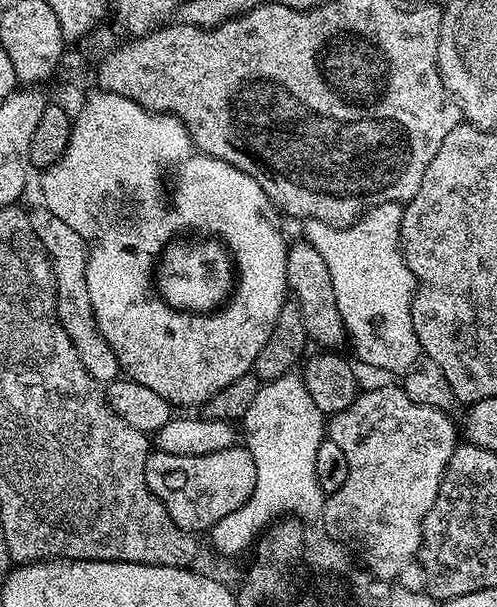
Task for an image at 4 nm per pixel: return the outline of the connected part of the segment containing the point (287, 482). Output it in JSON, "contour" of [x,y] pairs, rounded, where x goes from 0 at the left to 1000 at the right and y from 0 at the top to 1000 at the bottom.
{"contour":[[[588,614],[531,629],[517,654],[509,654],[509,667],[501,667],[501,680],[493,680],[485,692],[485,710],[487,703],[497,715],[495,740],[509,753],[509,766],[517,766],[517,799],[501,825],[493,825],[485,839],[469,839],[461,852],[445,852],[445,858],[437,858],[437,865],[425,868],[425,895],[449,914],[503,909],[523,876],[563,852],[600,852],[604,857],[620,858],[618,855],[640,857],[650,847],[654,811],[646,799],[638,799],[638,771],[630,768],[630,759],[638,759],[638,733],[646,733],[654,720],[654,685],[642,679],[638,667],[630,667],[630,661],[618,656],[608,623]]]}

